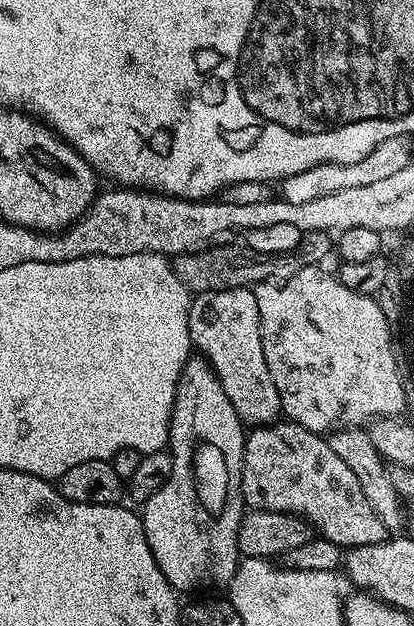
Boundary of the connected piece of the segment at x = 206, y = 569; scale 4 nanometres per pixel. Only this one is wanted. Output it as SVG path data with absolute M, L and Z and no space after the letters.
M205 358L186 360L170 417L170 478L141 507L142 527L152 556L175 591L229 587L238 571L238 529L242 523L244 425Z

